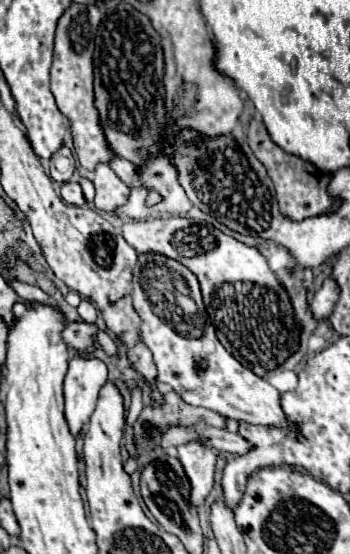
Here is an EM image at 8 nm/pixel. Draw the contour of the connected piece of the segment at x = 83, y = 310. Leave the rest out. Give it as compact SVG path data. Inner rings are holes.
M82 300L82 304L78 306L78 314L82 316L82 320L86 320L86 322L90 322L90 324L94 324L96 318L98 318L96 308L94 308L92 302L88 302L88 300Z

